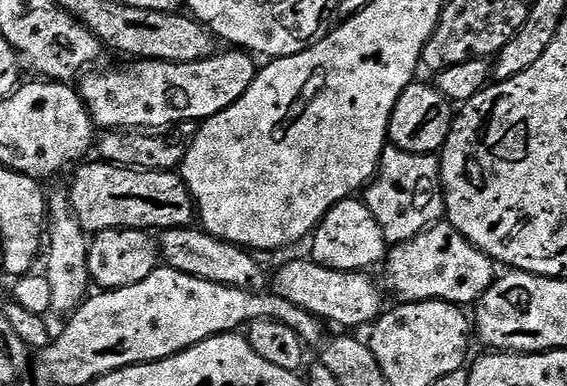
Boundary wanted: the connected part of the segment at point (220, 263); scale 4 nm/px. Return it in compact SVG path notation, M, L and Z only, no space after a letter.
M201 227L163 229L157 238L160 257L169 268L184 271L184 275L196 275L196 279L208 279L208 283L224 283L224 287L262 291L268 285L268 273L262 270L253 252L240 245L216 239Z

